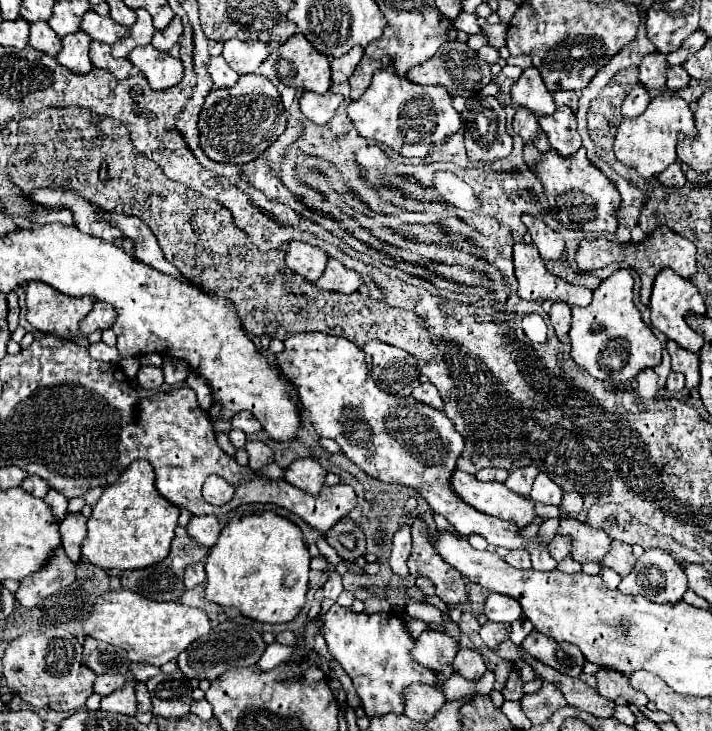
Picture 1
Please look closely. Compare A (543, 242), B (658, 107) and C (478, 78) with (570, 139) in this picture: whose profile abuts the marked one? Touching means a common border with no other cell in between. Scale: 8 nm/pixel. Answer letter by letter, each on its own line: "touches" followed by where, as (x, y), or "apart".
A: apart
B: apart
C: apart

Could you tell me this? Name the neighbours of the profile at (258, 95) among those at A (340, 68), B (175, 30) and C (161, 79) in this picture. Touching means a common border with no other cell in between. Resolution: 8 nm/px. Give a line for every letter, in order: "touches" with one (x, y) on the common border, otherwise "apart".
A: apart
B: apart
C: apart

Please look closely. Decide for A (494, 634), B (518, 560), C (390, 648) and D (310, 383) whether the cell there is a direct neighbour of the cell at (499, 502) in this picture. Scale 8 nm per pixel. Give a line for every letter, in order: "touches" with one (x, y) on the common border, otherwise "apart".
A: apart
B: apart
C: apart
D: touches (475, 508)

